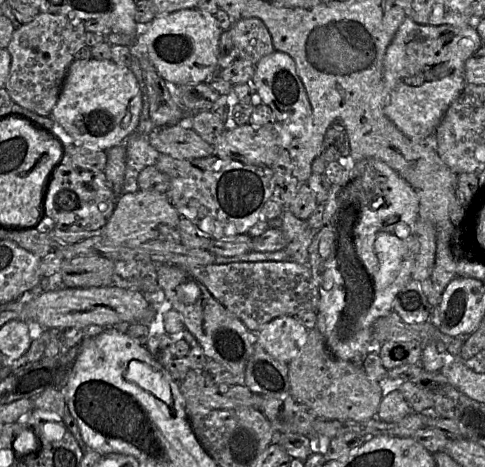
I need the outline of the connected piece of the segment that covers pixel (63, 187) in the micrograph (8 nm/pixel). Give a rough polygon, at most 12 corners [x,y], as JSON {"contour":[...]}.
{"contour":[[59,164],[44,203],[55,227],[97,230],[117,196],[103,173]]}

